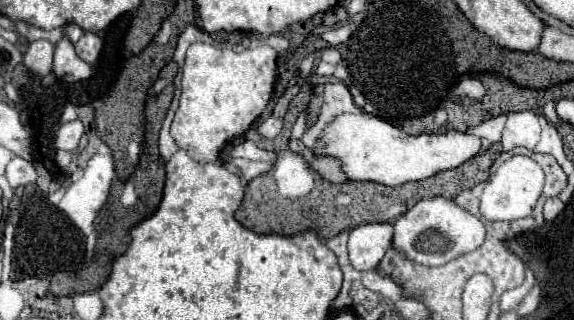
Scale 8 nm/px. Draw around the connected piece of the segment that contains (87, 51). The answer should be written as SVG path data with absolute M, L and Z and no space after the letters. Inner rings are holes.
M85 32L85 34L79 38L79 42L75 44L77 56L79 56L81 60L85 60L87 64L95 64L95 62L97 62L97 58L99 58L99 54L101 54L101 48L103 48L103 42L101 42L101 38L99 38L97 34L93 34L93 32Z

